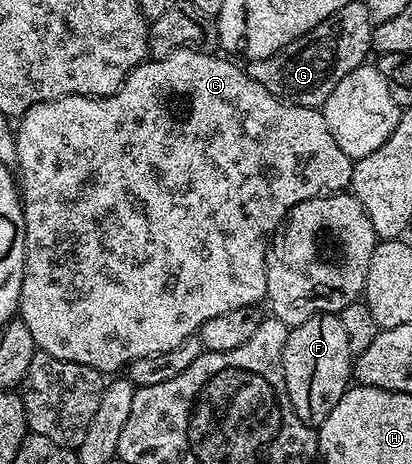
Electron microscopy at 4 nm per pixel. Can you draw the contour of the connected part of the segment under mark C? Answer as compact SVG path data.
M188 47L173 51L168 57L145 60L113 95L83 97L74 93L37 103L18 118L17 188L25 219L25 263L18 316L29 327L38 352L93 367L104 375L115 375L118 369L126 370L131 362L145 355L169 351L185 338L196 336L205 319L225 315L225 311L237 311L237 307L259 305L267 295L267 247L287 212L305 199L342 193L350 186L353 161L337 145L319 109L286 105L269 95L257 79L249 76L246 68L238 69L234 60L211 52L215 51Z

